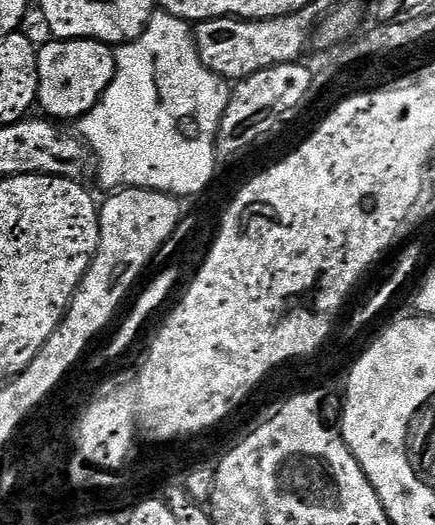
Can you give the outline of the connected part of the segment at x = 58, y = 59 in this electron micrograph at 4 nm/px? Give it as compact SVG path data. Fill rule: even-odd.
M58 39L48 40L48 45L38 46L39 58L37 59L37 105L44 109L46 116L58 119L60 122L71 121L85 116L89 110L103 97L103 92L109 87L109 83L115 77L115 49L104 41L60 41Z

